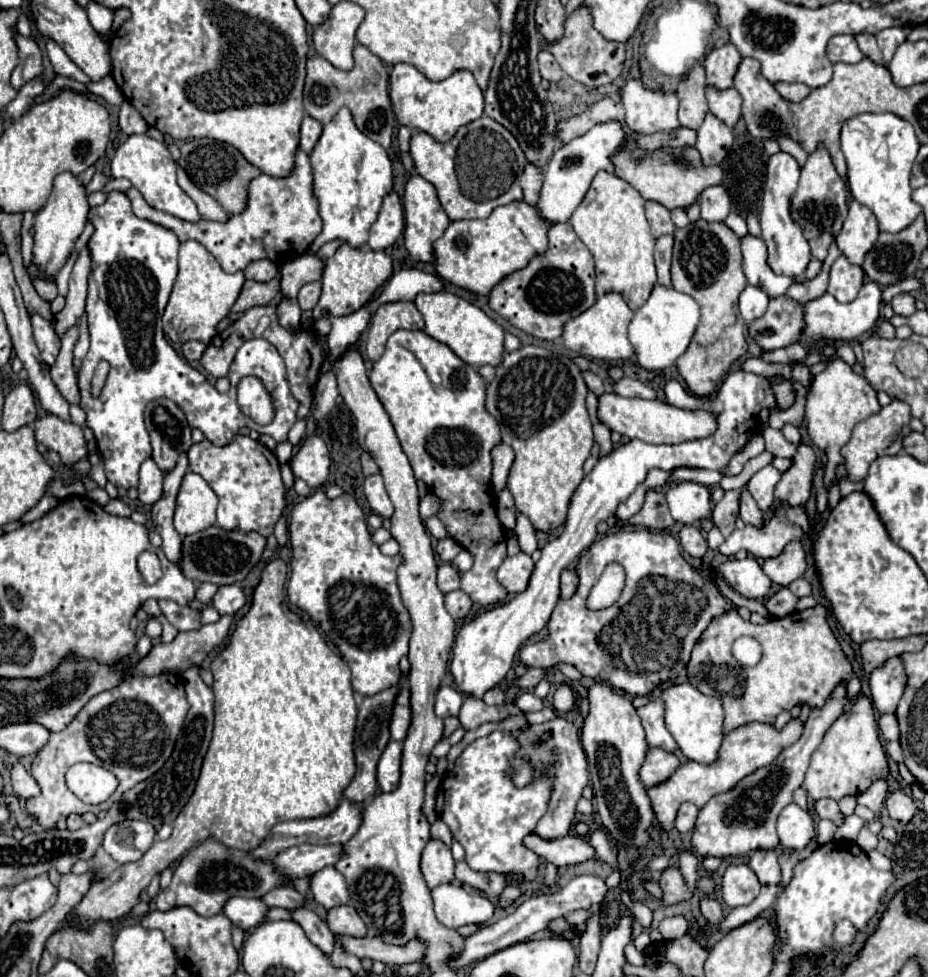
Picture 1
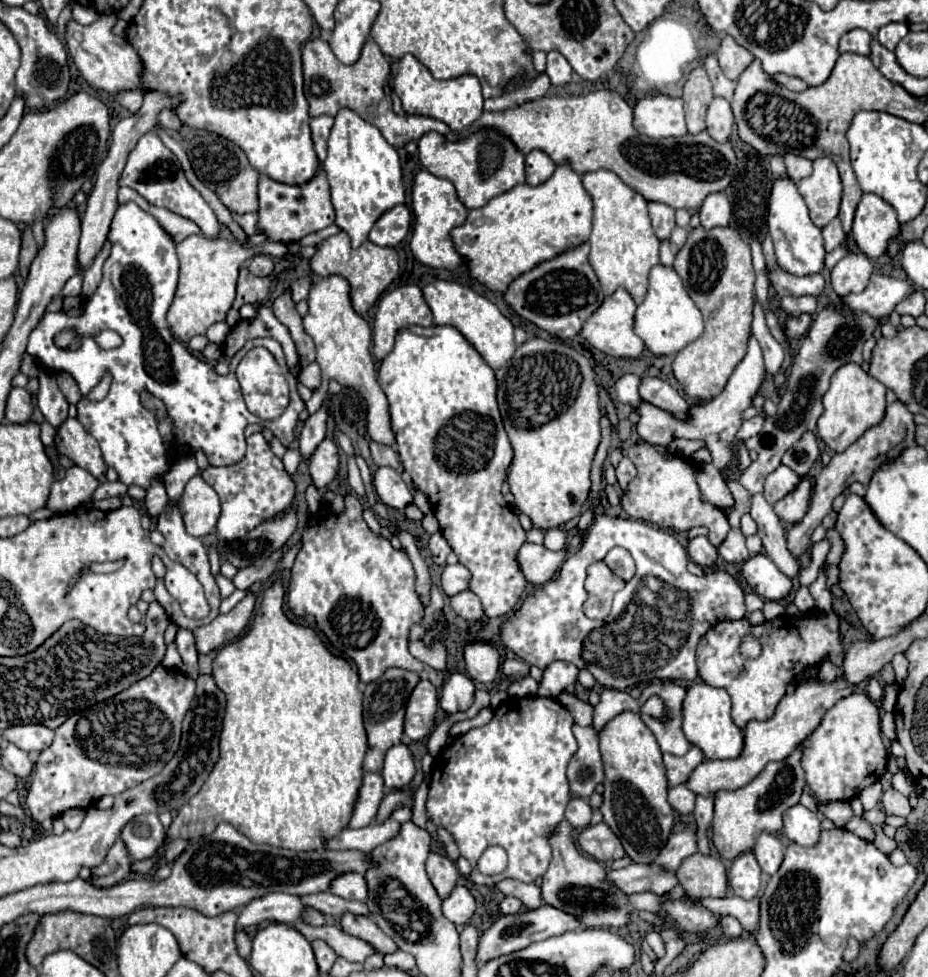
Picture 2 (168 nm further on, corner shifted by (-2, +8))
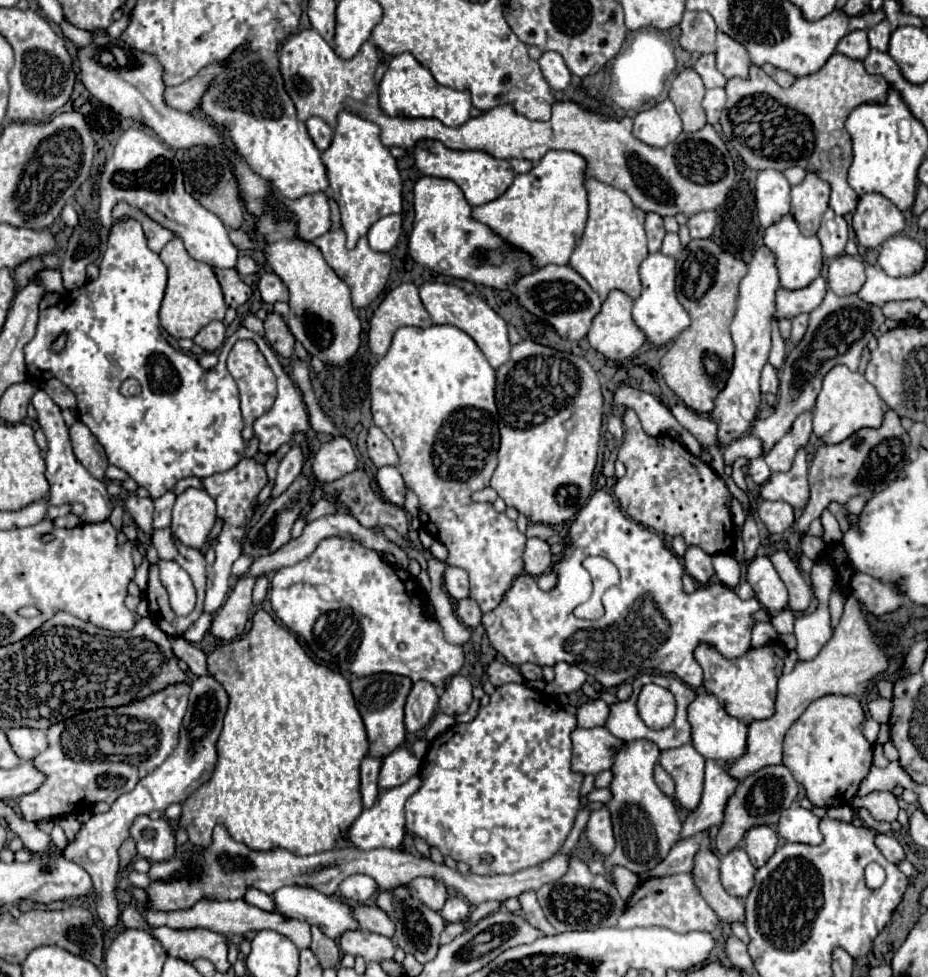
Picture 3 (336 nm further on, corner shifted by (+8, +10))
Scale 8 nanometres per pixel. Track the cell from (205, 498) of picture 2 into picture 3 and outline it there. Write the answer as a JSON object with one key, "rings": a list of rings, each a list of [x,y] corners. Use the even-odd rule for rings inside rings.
{"rings":[[[187,488],[173,506],[171,532],[181,544],[201,550],[207,544],[215,518],[215,500],[205,490]]]}

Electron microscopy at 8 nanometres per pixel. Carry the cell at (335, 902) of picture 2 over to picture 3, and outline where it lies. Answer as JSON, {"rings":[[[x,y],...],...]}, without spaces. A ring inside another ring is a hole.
{"rings":[[[357,906],[353,910],[355,918],[359,920],[359,924],[375,934],[393,938],[395,936],[395,924],[389,920],[389,916],[381,910],[381,908],[373,908],[373,906]]]}

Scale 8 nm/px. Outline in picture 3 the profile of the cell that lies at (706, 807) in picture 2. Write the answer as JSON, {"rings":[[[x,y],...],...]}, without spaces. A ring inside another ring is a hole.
{"rings":[[[683,744],[681,748],[663,750],[659,764],[671,774],[679,792],[675,798],[685,810],[695,810],[703,794],[703,770],[705,758],[693,748],[693,744]]]}

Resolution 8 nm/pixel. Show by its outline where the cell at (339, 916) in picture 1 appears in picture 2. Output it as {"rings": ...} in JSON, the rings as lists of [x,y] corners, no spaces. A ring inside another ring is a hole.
{"rings":[[[345,912],[341,916],[341,928],[347,934],[373,944],[377,948],[377,952],[381,952],[381,954],[389,954],[389,952],[397,950],[397,944],[369,916],[357,916],[357,914]]]}

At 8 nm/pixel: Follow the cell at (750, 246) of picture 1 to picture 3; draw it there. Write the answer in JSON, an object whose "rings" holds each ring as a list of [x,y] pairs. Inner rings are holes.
{"rings":[[[815,278],[807,288],[801,288],[795,292],[781,288],[777,292],[775,318],[783,320],[783,318],[795,318],[803,312],[809,314],[813,308],[817,308],[821,304],[825,294],[827,294],[827,282],[823,278]]]}

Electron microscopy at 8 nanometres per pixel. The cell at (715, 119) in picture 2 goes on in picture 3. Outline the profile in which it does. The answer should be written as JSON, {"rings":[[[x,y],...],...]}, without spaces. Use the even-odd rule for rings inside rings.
{"rings":[[[711,88],[711,90],[707,90],[705,100],[703,100],[703,108],[707,112],[709,124],[717,124],[719,122],[721,110],[725,108],[725,100],[727,100],[725,88]]]}

